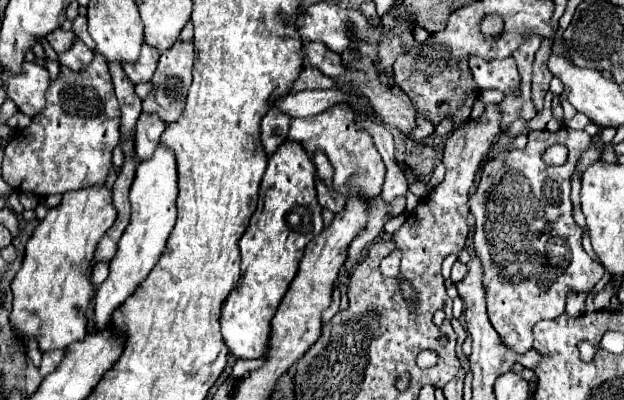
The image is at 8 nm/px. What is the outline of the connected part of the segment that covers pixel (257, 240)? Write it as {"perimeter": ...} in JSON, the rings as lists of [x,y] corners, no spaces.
{"perimeter":[[[286,140],[268,158],[268,166],[266,166],[266,172],[264,172],[264,178],[260,184],[262,210],[258,204],[258,210],[250,218],[250,224],[248,224],[244,236],[240,238],[242,278],[240,278],[238,286],[228,294],[228,298],[222,306],[222,314],[220,314],[222,338],[236,358],[262,358],[266,354],[266,346],[268,346],[268,338],[270,338],[270,320],[272,320],[280,300],[284,298],[290,282],[294,280],[294,276],[298,272],[298,264],[302,260],[306,244],[324,230],[322,206],[316,200],[314,180],[316,180],[314,162],[306,154],[306,150],[294,140]]]}

